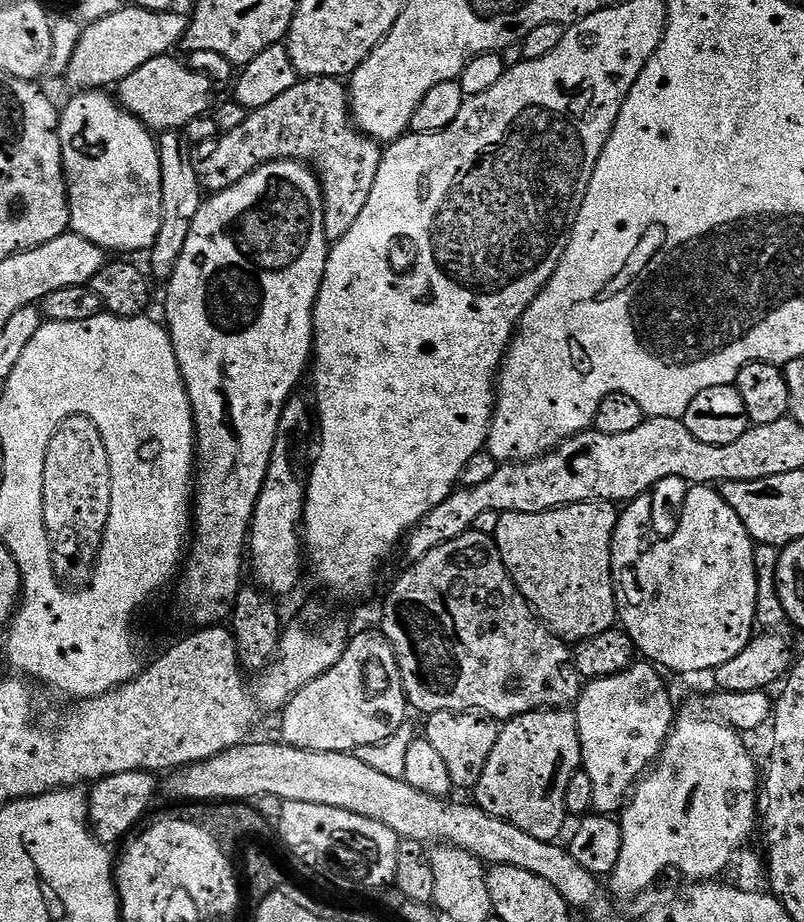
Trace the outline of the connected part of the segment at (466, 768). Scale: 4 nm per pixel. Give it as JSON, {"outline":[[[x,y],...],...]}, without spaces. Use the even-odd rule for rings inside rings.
{"outline":[[[475,710],[432,712],[429,717],[422,736],[430,742],[430,746],[434,746],[434,750],[438,750],[442,762],[446,762],[446,770],[450,770],[453,789],[475,789],[476,783],[482,778],[482,770],[486,770],[486,762],[500,737],[501,725],[496,717]]]}

